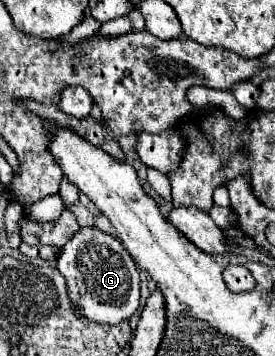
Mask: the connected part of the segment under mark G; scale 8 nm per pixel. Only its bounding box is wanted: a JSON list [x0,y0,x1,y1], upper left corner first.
[57,229,139,325]

